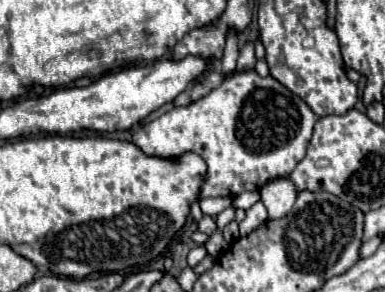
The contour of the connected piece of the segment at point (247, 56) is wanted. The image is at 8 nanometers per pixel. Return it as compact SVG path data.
M248 43L248 45L244 45L244 47L242 47L242 51L240 51L236 71L238 71L238 73L252 71L252 69L254 69L254 63L256 63L256 59L254 59L254 45L252 45L252 43Z

